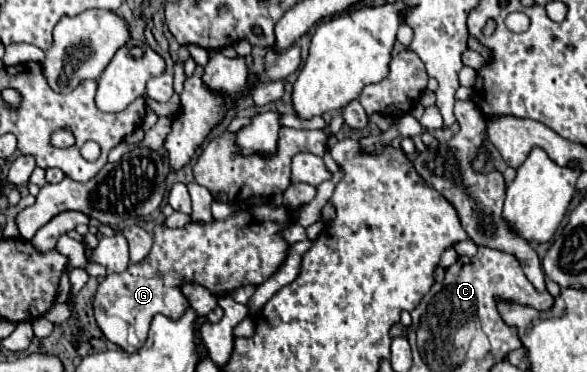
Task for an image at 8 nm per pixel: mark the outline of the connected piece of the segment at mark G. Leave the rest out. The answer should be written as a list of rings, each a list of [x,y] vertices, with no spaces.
[[[260,203],[240,209],[224,221],[192,221],[182,229],[156,225],[148,261],[130,265],[122,273],[110,273],[98,285],[94,297],[94,317],[98,327],[108,341],[132,353],[144,345],[154,315],[162,313],[170,319],[178,319],[188,309],[188,301],[180,291],[184,281],[206,285],[216,297],[232,293],[242,285],[264,283],[278,271],[288,255],[290,245],[280,233],[292,223],[292,209]]]

